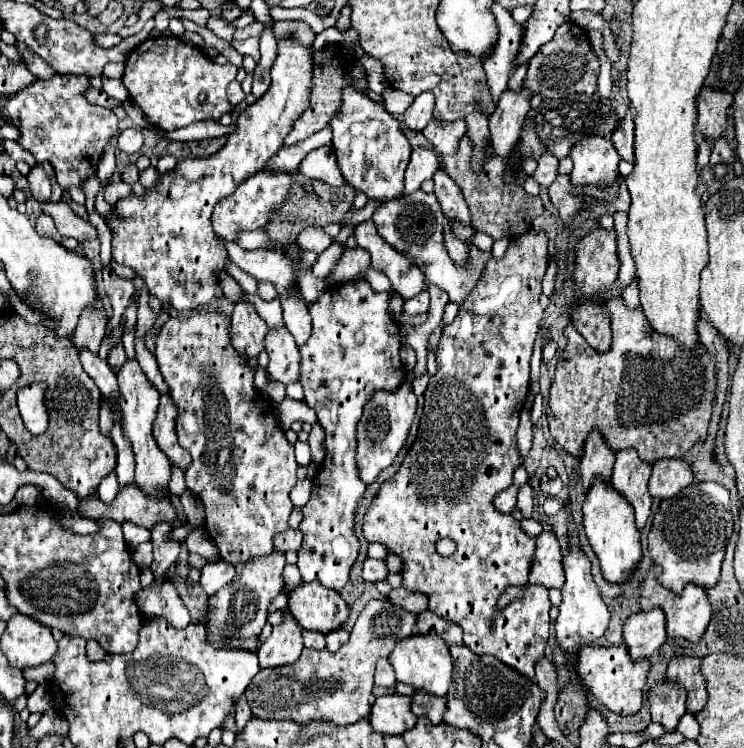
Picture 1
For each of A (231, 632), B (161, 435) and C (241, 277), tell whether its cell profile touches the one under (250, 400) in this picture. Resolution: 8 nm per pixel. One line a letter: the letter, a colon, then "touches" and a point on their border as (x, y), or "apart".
A: touches (253, 557)
B: touches (176, 433)
C: apart

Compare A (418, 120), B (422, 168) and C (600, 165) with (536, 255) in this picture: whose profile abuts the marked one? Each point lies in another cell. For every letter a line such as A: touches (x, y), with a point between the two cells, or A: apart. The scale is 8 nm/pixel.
A: apart
B: apart
C: apart

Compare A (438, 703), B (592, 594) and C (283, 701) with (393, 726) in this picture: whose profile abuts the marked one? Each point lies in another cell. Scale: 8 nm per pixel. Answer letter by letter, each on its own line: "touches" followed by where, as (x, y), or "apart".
A: touches (411, 708)
B: apart
C: touches (371, 707)

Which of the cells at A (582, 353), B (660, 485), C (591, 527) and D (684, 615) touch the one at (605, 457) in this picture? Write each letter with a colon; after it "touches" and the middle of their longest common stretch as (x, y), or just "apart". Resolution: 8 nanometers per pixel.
A: touches (602, 436)
B: apart
C: touches (594, 480)
D: apart

